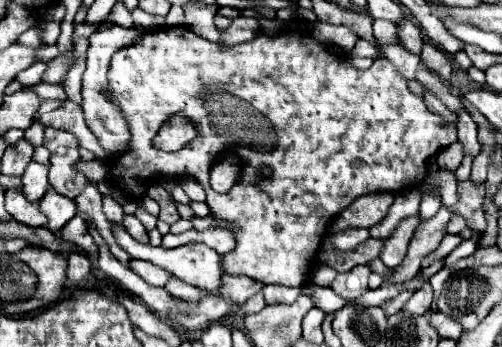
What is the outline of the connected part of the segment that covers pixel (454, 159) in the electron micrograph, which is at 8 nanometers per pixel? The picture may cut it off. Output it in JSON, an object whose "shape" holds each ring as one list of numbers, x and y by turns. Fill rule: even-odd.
{"shape":[[457,140,453,144,449,144,439,156,437,156,437,164,439,168,449,168,449,170,455,170,459,168,463,160,463,144]]}

